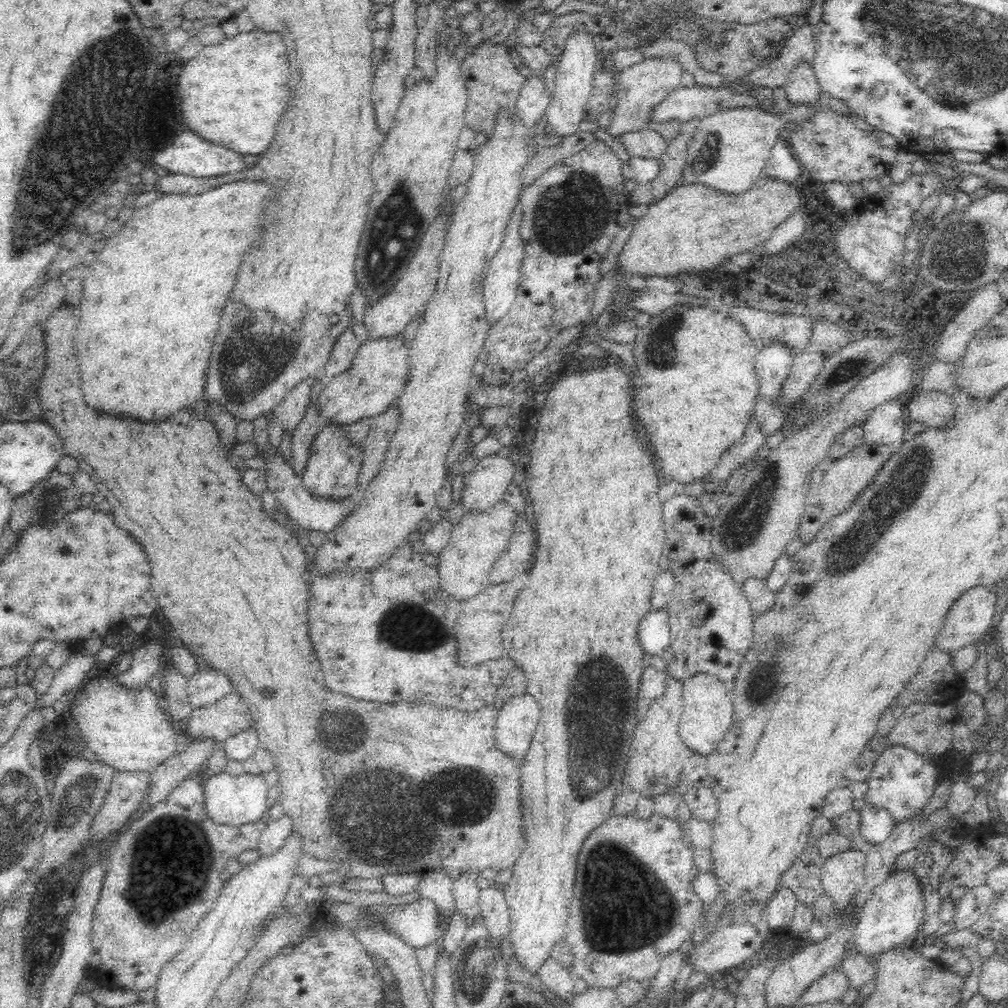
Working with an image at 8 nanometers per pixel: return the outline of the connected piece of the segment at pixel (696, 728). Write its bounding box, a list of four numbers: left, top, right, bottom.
[679,673,733,756]

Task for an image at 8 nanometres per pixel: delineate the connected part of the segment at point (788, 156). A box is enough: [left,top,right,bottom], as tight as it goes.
[762,134,800,183]

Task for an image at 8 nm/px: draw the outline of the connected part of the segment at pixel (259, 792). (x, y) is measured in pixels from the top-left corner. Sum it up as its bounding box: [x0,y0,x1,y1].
[203,771,268,824]

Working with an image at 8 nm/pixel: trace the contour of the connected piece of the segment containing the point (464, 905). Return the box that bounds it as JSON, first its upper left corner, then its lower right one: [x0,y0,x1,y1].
[453,871,480,928]

